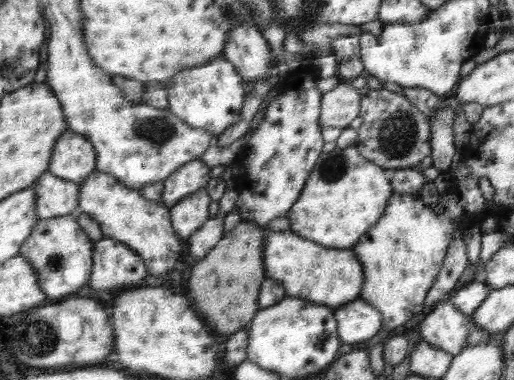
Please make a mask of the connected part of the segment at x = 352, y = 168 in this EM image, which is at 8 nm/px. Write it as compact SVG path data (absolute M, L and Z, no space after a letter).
M355 145L323 152L323 161L310 174L311 181L307 181L307 189L303 188L299 205L287 213L288 231L331 248L353 247L381 219L389 197L395 194L393 182L385 176L385 171L363 157Z

